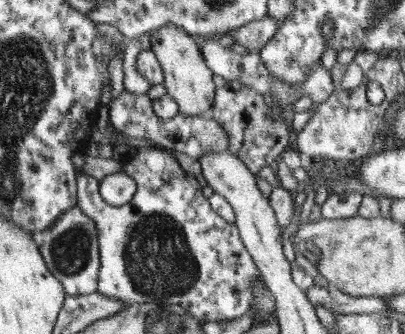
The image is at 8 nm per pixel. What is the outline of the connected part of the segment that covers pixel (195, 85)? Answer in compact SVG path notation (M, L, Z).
M174 24L158 28L151 35L154 36L147 43L151 45L151 51L161 63L168 96L172 96L178 104L179 113L199 116L202 112L212 109L217 88L212 81L213 71L201 56L200 45L196 44L186 30L180 30Z

